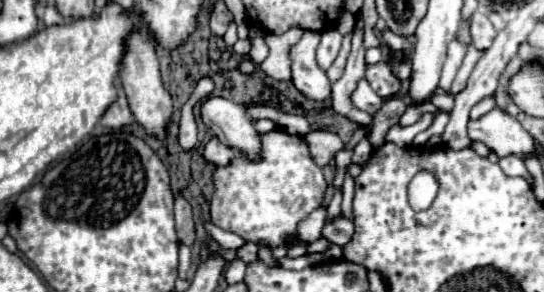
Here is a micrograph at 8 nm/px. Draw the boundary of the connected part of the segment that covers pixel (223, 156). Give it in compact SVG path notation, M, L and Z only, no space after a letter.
M211 137L203 151L203 157L213 165L225 165L229 163L229 159L233 159L233 155L235 155L235 149L229 145L223 145L217 137Z

